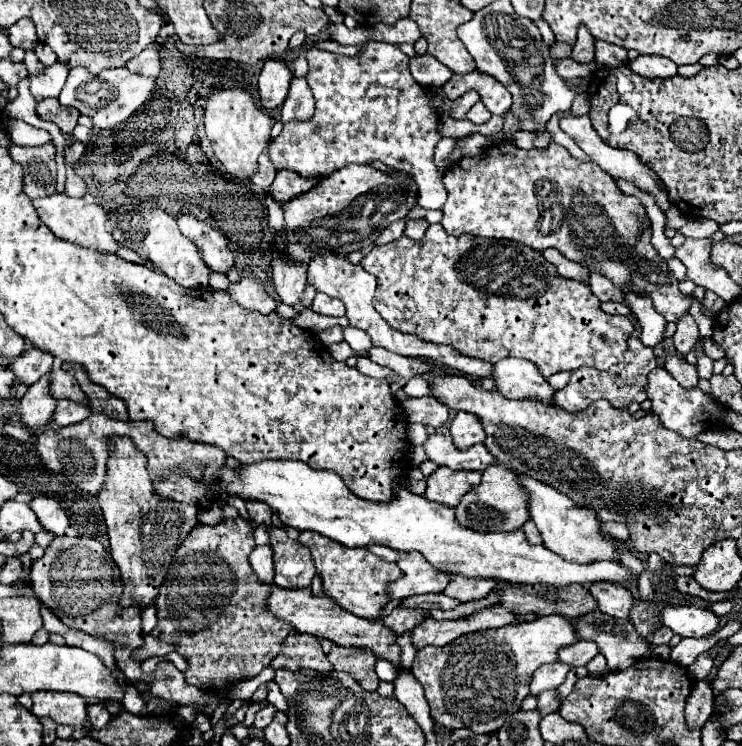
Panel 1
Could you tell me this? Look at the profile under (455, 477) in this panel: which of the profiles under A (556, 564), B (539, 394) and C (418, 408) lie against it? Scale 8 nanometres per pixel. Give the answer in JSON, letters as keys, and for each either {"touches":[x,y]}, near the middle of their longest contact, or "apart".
{"A":{"touches":[437,501]},"B":"apart","C":"apart"}

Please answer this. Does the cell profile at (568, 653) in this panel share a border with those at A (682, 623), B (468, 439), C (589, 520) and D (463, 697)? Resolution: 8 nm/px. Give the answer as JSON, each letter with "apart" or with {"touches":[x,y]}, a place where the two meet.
{"A":"apart","B":"apart","C":"apart","D":{"touches":[564,646]}}

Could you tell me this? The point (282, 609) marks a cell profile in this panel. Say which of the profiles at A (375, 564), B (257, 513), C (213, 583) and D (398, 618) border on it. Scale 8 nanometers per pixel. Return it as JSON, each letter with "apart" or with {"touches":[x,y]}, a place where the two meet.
{"A":{"touches":[346,610]},"B":"apart","C":{"touches":[273,614]},"D":{"touches":[389,629]}}

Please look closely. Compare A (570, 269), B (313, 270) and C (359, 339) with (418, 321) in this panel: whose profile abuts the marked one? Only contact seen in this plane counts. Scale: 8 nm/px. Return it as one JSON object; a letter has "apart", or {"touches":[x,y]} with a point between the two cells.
{"A":{"touches":[559,273]},"B":{"touches":[413,333]},"C":"apart"}

